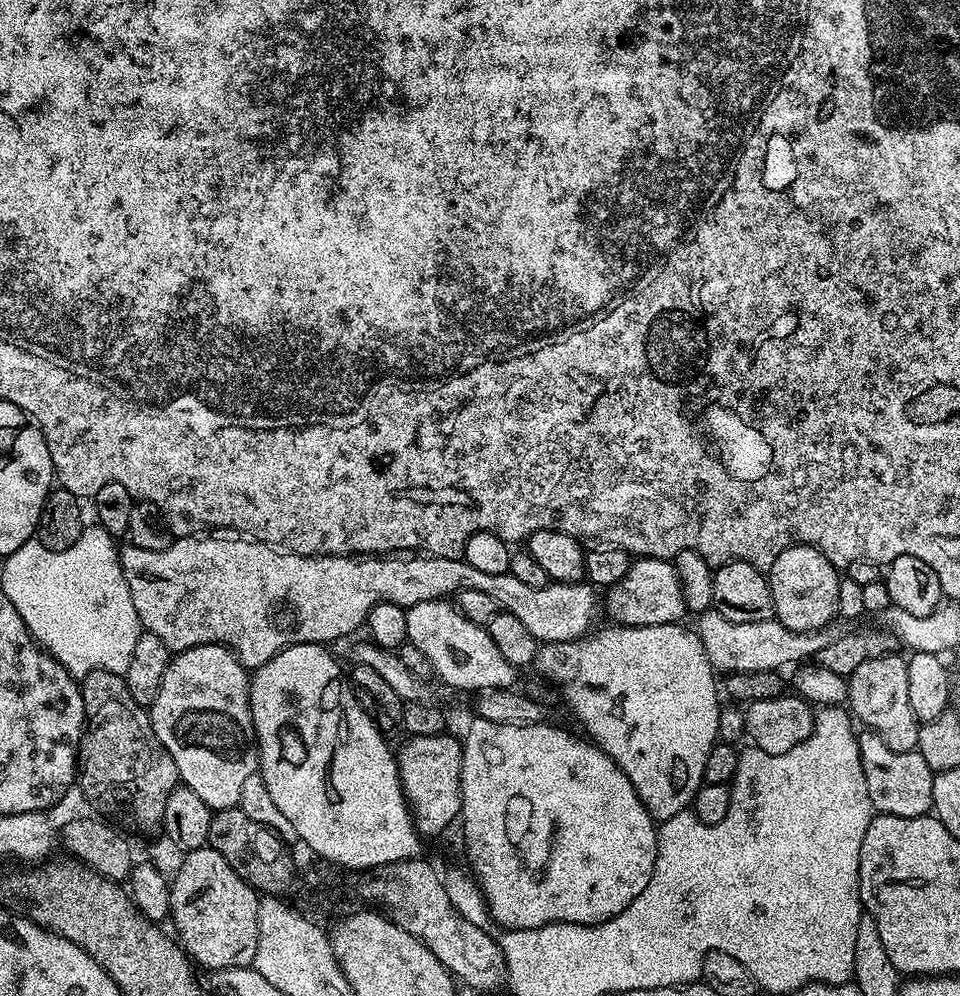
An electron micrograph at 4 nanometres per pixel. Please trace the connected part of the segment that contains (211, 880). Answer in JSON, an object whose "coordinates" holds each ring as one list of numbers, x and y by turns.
{"coordinates":[[210,846,196,848,183,857,185,860,181,862,180,869,173,875,170,880,170,906,172,907,171,923,176,923,175,935,178,937,179,943,185,952,197,965,198,963,204,967,204,970,215,970,218,968,247,968,252,964,254,954,258,950,258,906,260,905,260,896,255,888,252,888,242,878,238,878,238,874,230,866,230,862,226,862,226,858,222,858,222,854,218,854,218,850,214,850]]}

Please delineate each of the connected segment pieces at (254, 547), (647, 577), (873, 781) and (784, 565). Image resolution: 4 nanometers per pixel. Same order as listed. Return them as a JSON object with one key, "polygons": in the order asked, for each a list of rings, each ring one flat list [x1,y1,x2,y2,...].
{"polygons":[[[197,534,194,536,182,536,173,539,166,546,166,550,146,550,140,548,134,543,125,543,125,548,119,549,120,571,126,578,126,586,130,590,130,598,134,602,134,610,140,619,140,627,143,631,150,634,158,634,162,642,166,642,169,653,175,654,185,652,194,646,206,646,207,644,220,644,223,648,229,648,245,668,255,670,260,668,274,654,286,650,295,644,322,644,331,645,331,640,340,640,343,636,348,636,351,632,356,632,365,627,368,622,370,610,382,602,390,602,405,610,414,607,418,602,430,602,431,600,442,600,445,598,455,597,457,592,462,590,478,590,481,594,487,594,494,598,497,609,514,614,530,634,534,634,537,642,544,644,557,644,558,642,570,642,579,640,593,631,592,623,596,620,596,608,598,612,598,595,597,589,587,582,579,584,557,584,550,582,546,586,526,586,518,578,514,578,511,572,502,574,486,574,483,570,477,570,475,566,470,566,463,558,455,560,454,558,442,558,441,556,429,556,419,550,392,550,387,554,365,554,363,556,300,556,296,552,285,552,279,548,273,548,271,544,261,544,259,540,251,538,232,538,236,540,227,540,224,534]],[[642,556,633,559,628,568,626,578,622,582,607,589,602,600,602,608,608,611,613,625,626,628,638,626,658,626,659,624,674,624,683,621,686,616,684,595,680,579,676,573,675,563,671,559,659,556]],[[864,730,859,733,862,774,866,774,866,790,870,790,870,802,881,816,914,818,932,812,932,778,930,766,920,752,890,750,877,732]],[[795,544,774,558,774,566,767,569,766,575,776,607,775,619,782,626,795,632,813,632,827,628,837,619,838,586,842,576,825,552,809,544]]]}

